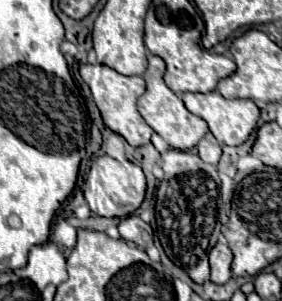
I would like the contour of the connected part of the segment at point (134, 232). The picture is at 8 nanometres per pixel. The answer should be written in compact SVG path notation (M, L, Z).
M128 215L118 223L118 231L120 237L124 241L132 241L138 247L148 247L152 245L154 237L152 237L152 227L148 223L144 223L138 215Z

